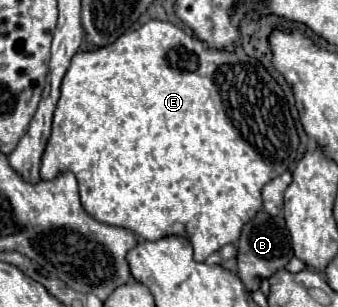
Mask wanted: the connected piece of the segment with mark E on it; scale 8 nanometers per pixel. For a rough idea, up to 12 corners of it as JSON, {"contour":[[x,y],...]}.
{"contour":[[149,20],[79,50],[41,178],[237,242],[299,136],[255,56]]}

